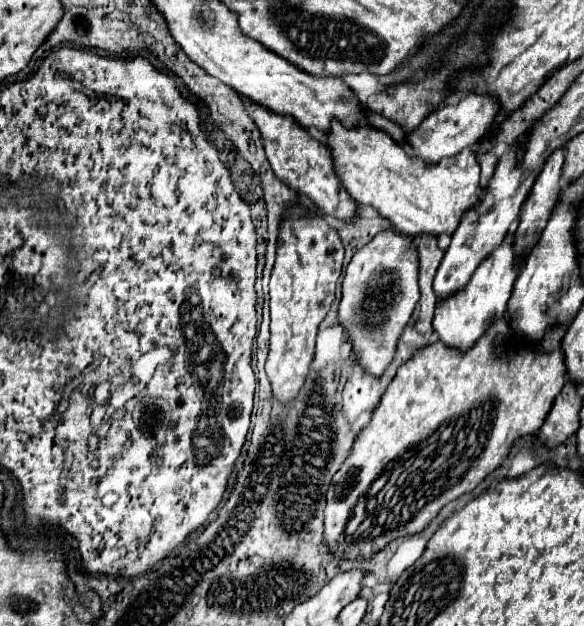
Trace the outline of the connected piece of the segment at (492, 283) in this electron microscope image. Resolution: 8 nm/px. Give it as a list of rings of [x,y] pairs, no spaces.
[[[507,232],[503,242],[477,266],[477,270],[471,276],[471,280],[467,282],[467,286],[463,286],[451,298],[437,302],[433,328],[439,334],[439,340],[443,344],[457,348],[461,352],[469,350],[485,334],[485,330],[491,326],[491,322],[495,322],[495,318],[505,314],[507,300],[511,298],[515,278],[521,270],[521,262],[515,256],[513,242],[515,242],[513,232]]]

